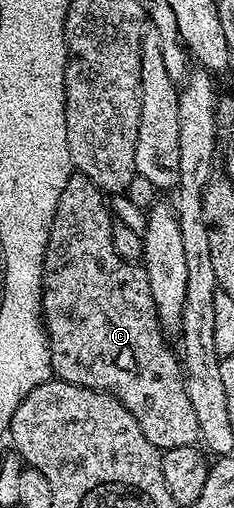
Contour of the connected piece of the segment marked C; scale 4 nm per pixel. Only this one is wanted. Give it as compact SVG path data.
M77 171L71 172L68 183L64 183L64 191L60 191L60 203L56 203L56 215L50 228L48 247L44 255L44 267L42 268L42 319L46 326L46 339L50 343L50 365L52 373L57 380L67 381L73 385L83 385L89 389L100 389L104 393L112 394L126 410L134 416L136 423L140 423L140 431L144 431L144 439L152 443L159 451L165 451L172 447L188 447L199 440L198 424L196 423L196 411L192 411L192 403L188 403L188 391L182 363L177 352L170 350L167 334L162 324L158 321L156 311L156 299L152 299L152 287L148 283L148 275L141 264L120 259L116 255L116 247L112 247L112 227L115 218L111 214L111 206L102 190Z

